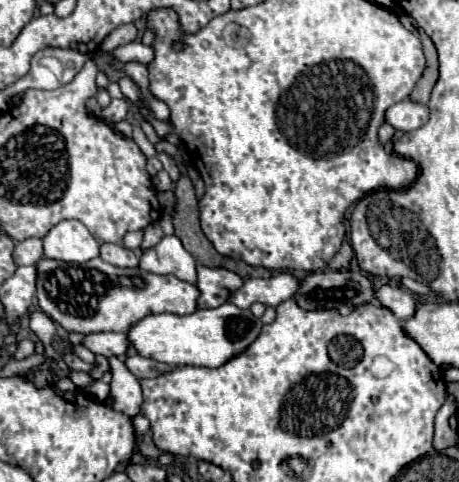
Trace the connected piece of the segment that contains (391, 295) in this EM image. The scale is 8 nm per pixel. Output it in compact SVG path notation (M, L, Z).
M385 284L385 286L377 288L377 290L379 290L379 294L375 294L377 300L385 308L389 308L399 320L405 322L405 320L415 316L419 302L415 300L415 296L409 290L399 288L399 286L391 286L391 284Z

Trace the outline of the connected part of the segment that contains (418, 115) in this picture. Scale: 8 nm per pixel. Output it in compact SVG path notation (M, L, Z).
M401 100L387 110L385 122L391 124L395 130L401 130L401 132L417 130L427 122L425 108L427 106L423 106L423 104L415 104L411 100Z

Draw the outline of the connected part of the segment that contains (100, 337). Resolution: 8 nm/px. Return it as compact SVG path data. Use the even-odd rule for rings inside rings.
M103 332L103 334L89 334L83 344L93 352L93 354L101 354L105 358L109 356L119 356L123 358L129 348L131 342L127 338L127 334L115 334L115 332Z

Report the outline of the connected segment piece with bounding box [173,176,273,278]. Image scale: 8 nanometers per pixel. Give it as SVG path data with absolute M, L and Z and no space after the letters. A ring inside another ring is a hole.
M181 176L181 178L177 180L177 184L175 184L175 198L177 198L177 206L175 206L175 214L173 214L173 216L175 216L175 218L173 218L173 220L175 220L175 222L173 222L173 226L175 226L175 236L179 236L179 240L183 242L185 250L187 250L189 254L193 254L199 264L203 264L203 266L221 266L221 268L227 268L227 270L239 274L241 278L269 278L269 276L273 274L273 272L267 270L267 268L255 268L255 266L249 266L249 264L245 264L245 262L241 262L241 260L233 260L233 258L221 256L221 254L211 246L211 242L205 238L205 234L203 234L201 228L199 228L197 196L195 196L195 190L193 190L193 184L191 184L191 178L189 178L189 176Z

